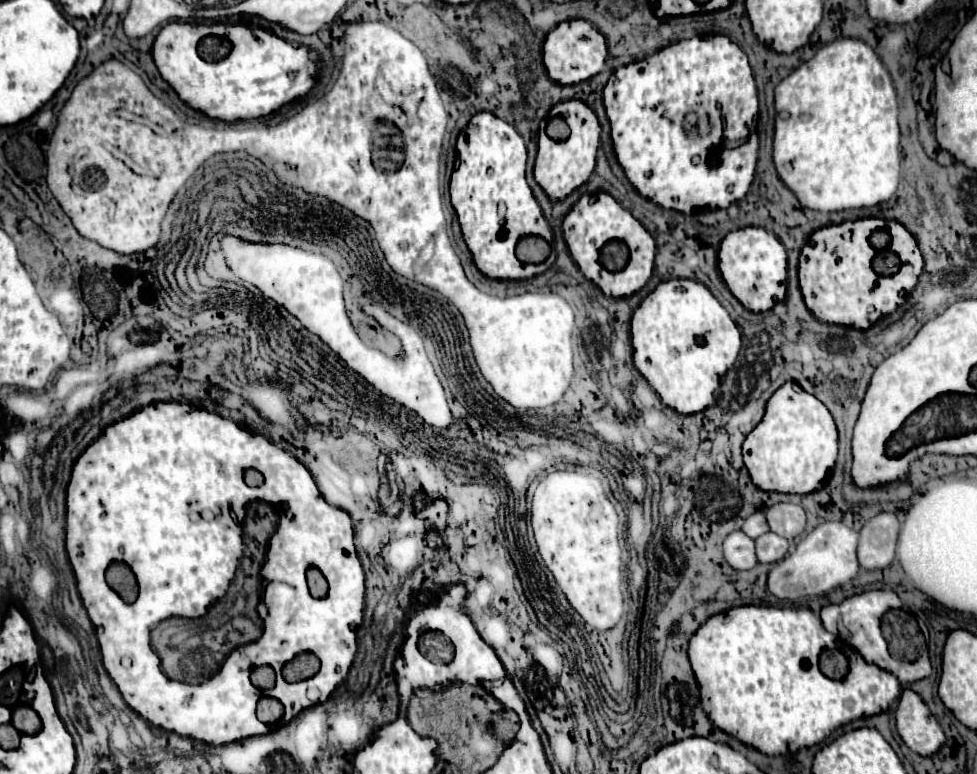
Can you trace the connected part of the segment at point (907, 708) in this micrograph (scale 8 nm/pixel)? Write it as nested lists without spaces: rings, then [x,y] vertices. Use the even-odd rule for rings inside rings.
[[[911,689],[903,691],[895,713],[895,721],[897,733],[901,735],[905,745],[923,757],[933,755],[947,741],[937,719],[929,713],[923,699]]]

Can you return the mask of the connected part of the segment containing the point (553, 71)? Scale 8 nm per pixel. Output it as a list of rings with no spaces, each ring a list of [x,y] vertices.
[[[571,19],[559,23],[553,31],[547,33],[543,43],[543,65],[547,75],[557,85],[575,85],[595,77],[607,61],[607,43],[605,37],[583,19]]]

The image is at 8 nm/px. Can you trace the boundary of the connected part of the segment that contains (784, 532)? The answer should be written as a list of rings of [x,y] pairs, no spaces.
[[[779,503],[779,505],[769,507],[765,511],[765,517],[767,517],[771,531],[789,541],[793,541],[805,529],[805,511],[801,505]]]

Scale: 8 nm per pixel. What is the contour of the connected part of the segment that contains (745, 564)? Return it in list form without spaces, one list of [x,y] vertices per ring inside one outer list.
[[[735,531],[727,537],[727,541],[723,543],[723,555],[725,561],[737,571],[753,569],[757,565],[755,541],[747,537],[743,531]]]

